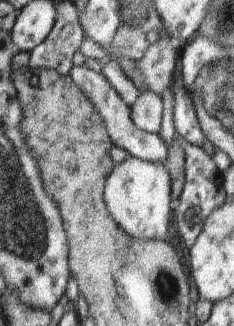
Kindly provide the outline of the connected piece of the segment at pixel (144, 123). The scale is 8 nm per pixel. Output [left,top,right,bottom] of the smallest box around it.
[130,91,163,133]

